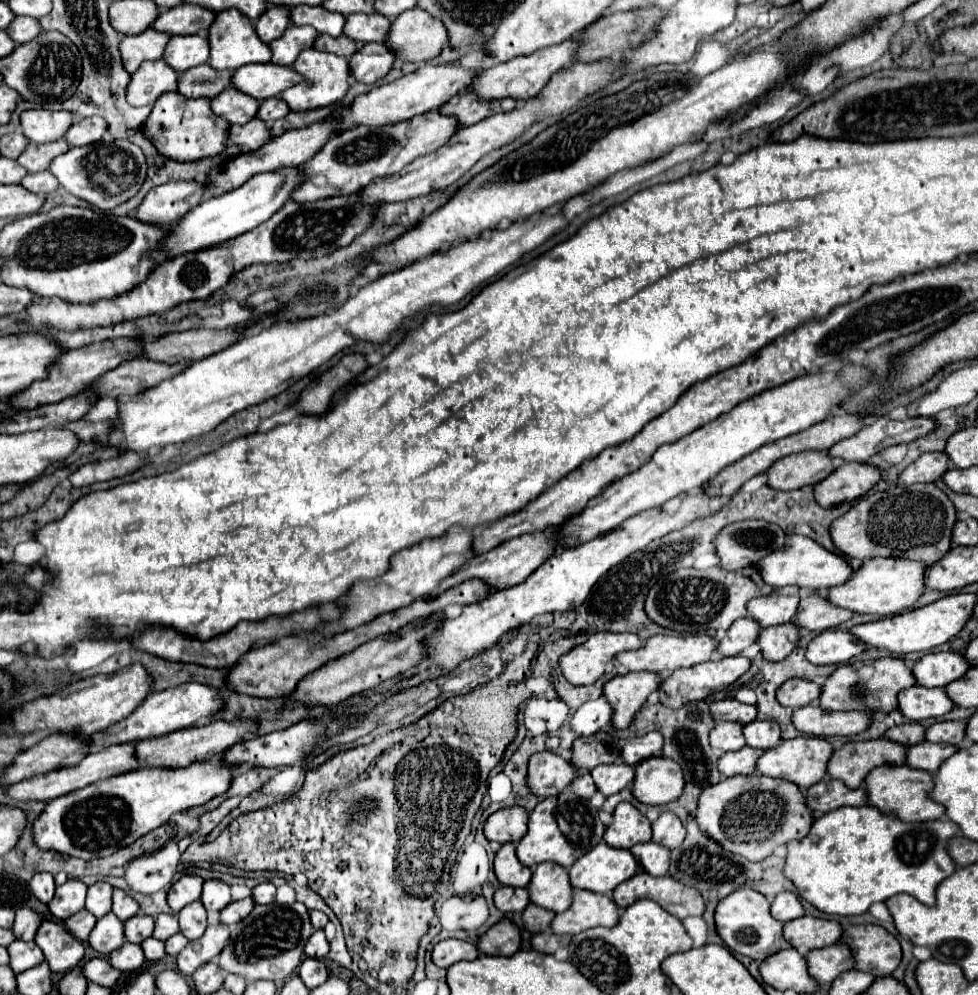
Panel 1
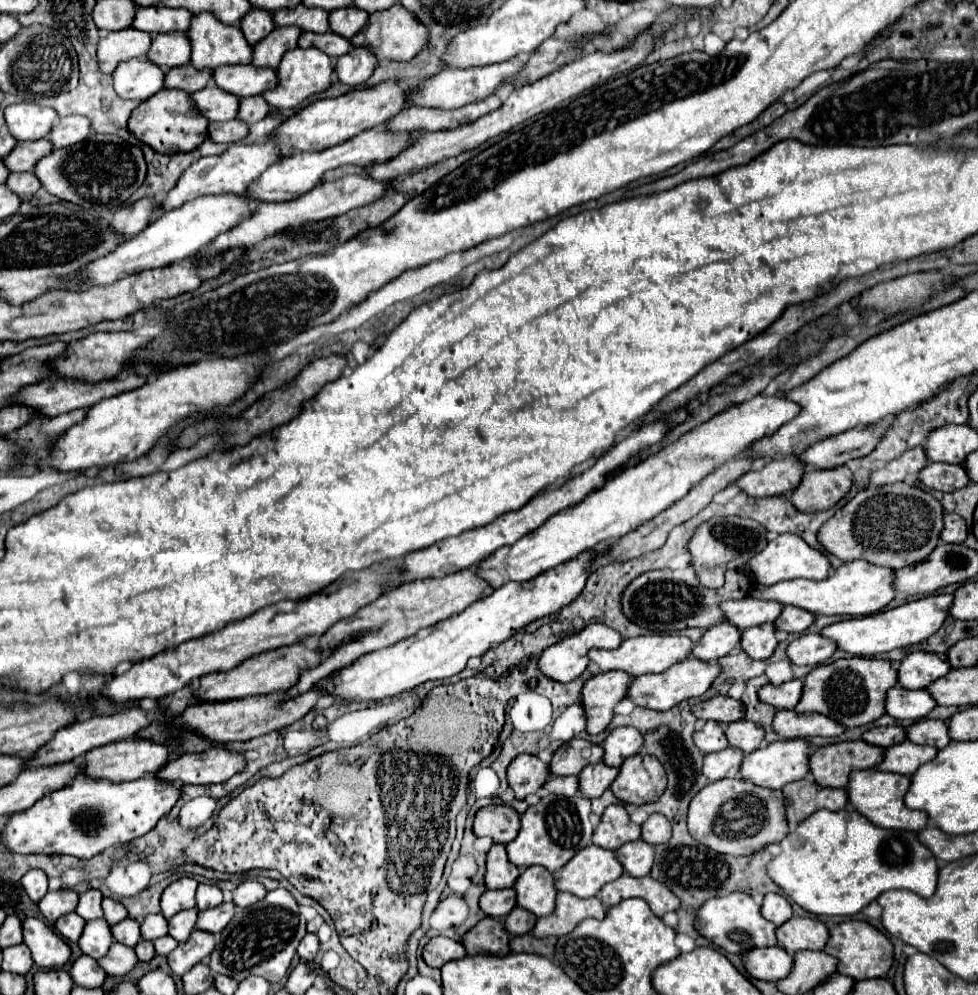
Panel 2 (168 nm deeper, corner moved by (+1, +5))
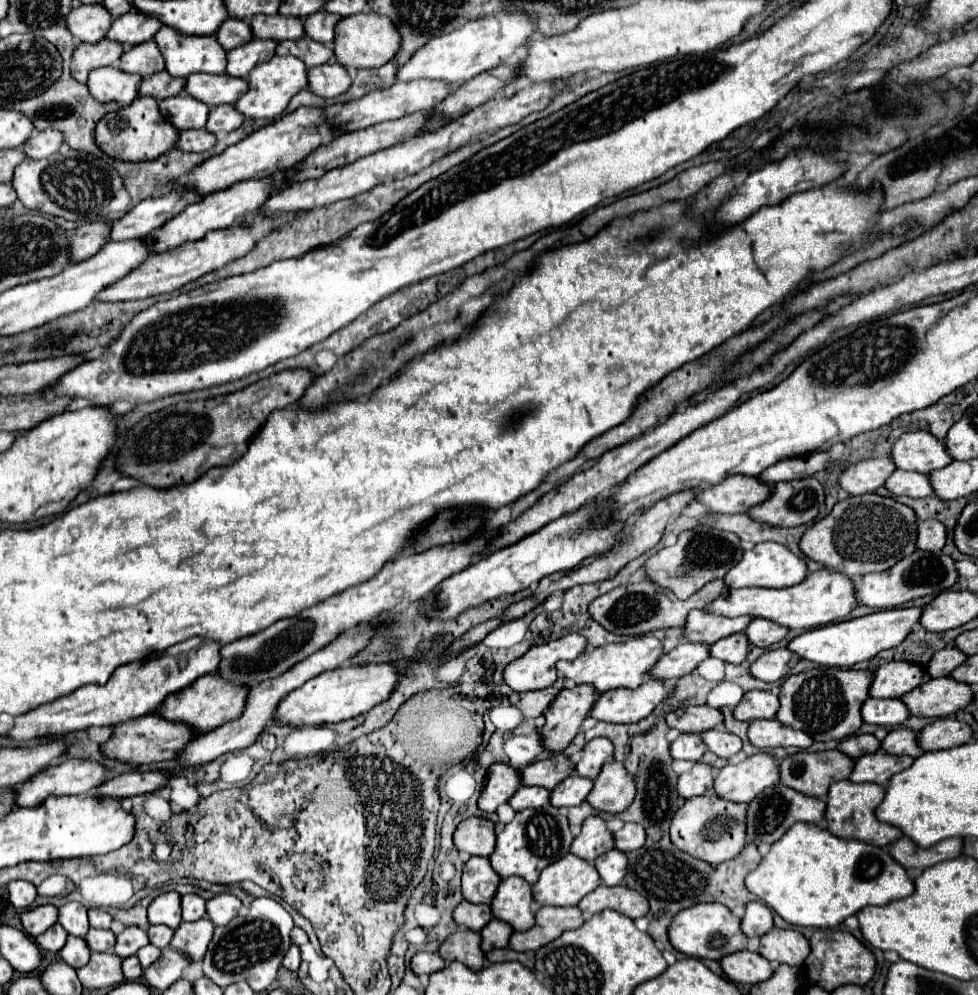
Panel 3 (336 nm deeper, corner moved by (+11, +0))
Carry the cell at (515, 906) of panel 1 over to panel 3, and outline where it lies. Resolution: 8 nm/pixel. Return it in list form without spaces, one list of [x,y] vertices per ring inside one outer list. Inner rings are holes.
[[[461,901],[453,911],[453,921],[459,927],[467,927],[471,931],[481,931],[491,921],[491,907]]]

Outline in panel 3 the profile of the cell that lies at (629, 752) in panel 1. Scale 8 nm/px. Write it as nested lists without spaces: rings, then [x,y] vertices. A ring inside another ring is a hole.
[[[597,737],[591,739],[585,747],[583,747],[583,757],[581,761],[575,765],[577,775],[587,777],[587,779],[595,779],[597,773],[601,771],[601,765],[605,761],[609,761],[613,757],[613,743],[605,737]]]

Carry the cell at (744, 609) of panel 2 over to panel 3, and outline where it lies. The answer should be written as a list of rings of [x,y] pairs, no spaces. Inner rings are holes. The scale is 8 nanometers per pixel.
[[[693,609],[685,621],[683,627],[683,637],[691,643],[703,641],[705,645],[713,645],[715,641],[739,633],[749,625],[751,617],[737,617],[737,619],[729,619],[729,617],[719,617],[719,615],[709,615],[701,609]]]

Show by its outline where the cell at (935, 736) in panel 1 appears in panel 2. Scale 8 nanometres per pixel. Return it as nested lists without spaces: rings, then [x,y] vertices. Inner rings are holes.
[[[923,718],[913,726],[909,726],[907,736],[915,744],[931,744],[939,750],[951,742],[947,724],[943,720],[933,720],[933,718]]]

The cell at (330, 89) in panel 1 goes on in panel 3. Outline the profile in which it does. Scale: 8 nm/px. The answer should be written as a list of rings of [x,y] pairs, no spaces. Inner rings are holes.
[[[275,55],[273,59],[257,65],[249,73],[247,83],[249,83],[249,89],[235,103],[235,109],[239,113],[243,113],[245,117],[249,117],[249,119],[275,119],[285,111],[291,97],[307,87],[307,67],[297,57],[279,57],[279,55]]]

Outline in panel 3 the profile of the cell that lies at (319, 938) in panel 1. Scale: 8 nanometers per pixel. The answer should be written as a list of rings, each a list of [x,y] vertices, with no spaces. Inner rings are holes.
[[[291,945],[289,951],[285,953],[283,957],[283,967],[289,969],[289,971],[297,971],[299,969],[299,963],[301,963],[301,957],[299,957],[299,947],[297,945]]]

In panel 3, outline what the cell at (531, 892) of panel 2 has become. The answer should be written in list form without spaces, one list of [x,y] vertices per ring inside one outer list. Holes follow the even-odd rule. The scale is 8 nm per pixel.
[[[509,877],[499,883],[497,895],[491,901],[493,917],[505,921],[513,931],[527,931],[535,925],[531,885],[521,877]]]

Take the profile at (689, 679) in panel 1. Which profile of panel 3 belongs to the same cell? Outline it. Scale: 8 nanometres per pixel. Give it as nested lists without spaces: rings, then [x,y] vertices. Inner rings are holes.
[[[645,681],[637,689],[611,689],[597,697],[589,717],[605,723],[637,723],[647,717],[671,691],[663,681]]]

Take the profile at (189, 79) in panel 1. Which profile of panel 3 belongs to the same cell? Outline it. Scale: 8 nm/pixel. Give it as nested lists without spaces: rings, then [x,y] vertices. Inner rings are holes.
[[[159,71],[159,73],[149,75],[141,81],[139,95],[155,97],[157,101],[161,101],[161,99],[183,93],[183,87],[185,87],[185,79],[177,79],[177,77],[171,77],[167,71]]]

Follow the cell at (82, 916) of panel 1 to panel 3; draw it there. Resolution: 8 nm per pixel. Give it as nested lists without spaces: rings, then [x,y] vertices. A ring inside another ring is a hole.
[[[55,923],[49,931],[45,931],[43,935],[39,935],[39,937],[35,939],[35,943],[37,943],[41,949],[51,951],[51,953],[61,951],[63,945],[65,945],[65,941],[67,941],[67,933],[65,933],[65,929],[61,929],[59,923]]]

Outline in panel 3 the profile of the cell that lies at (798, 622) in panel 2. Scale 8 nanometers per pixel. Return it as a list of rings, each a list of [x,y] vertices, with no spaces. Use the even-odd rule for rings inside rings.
[[[753,619],[747,627],[745,627],[745,635],[749,639],[751,645],[755,647],[769,647],[777,641],[781,641],[787,635],[789,629],[773,623],[773,621],[765,621],[765,619]]]

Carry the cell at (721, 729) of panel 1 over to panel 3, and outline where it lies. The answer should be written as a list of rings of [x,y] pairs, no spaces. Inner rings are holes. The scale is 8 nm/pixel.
[[[697,733],[679,735],[669,747],[669,753],[673,759],[685,759],[685,761],[693,761],[693,763],[699,761],[705,751],[707,751],[705,743],[701,741],[701,735],[697,735]]]

